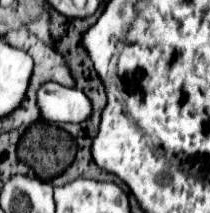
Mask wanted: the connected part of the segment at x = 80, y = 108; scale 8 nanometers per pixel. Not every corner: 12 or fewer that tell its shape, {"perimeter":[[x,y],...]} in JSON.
{"perimeter":[[45,82],[37,108],[47,122],[79,124],[91,102],[77,88]]}

